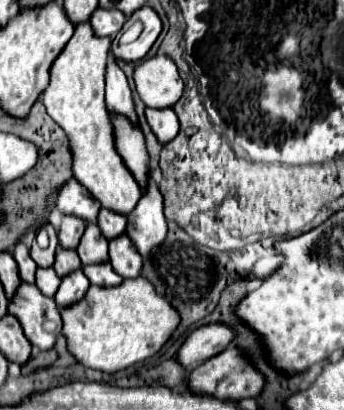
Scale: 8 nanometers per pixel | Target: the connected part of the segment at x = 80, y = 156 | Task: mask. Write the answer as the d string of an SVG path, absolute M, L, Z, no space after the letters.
M88 21L84 25L76 25L66 49L52 63L50 83L42 93L42 103L46 105L48 115L66 131L70 139L70 149L74 155L72 171L76 181L80 181L80 185L84 185L104 209L128 215L136 207L136 201L140 201L142 191L116 153L114 131L104 109L104 73L110 45L112 39L96 37Z

